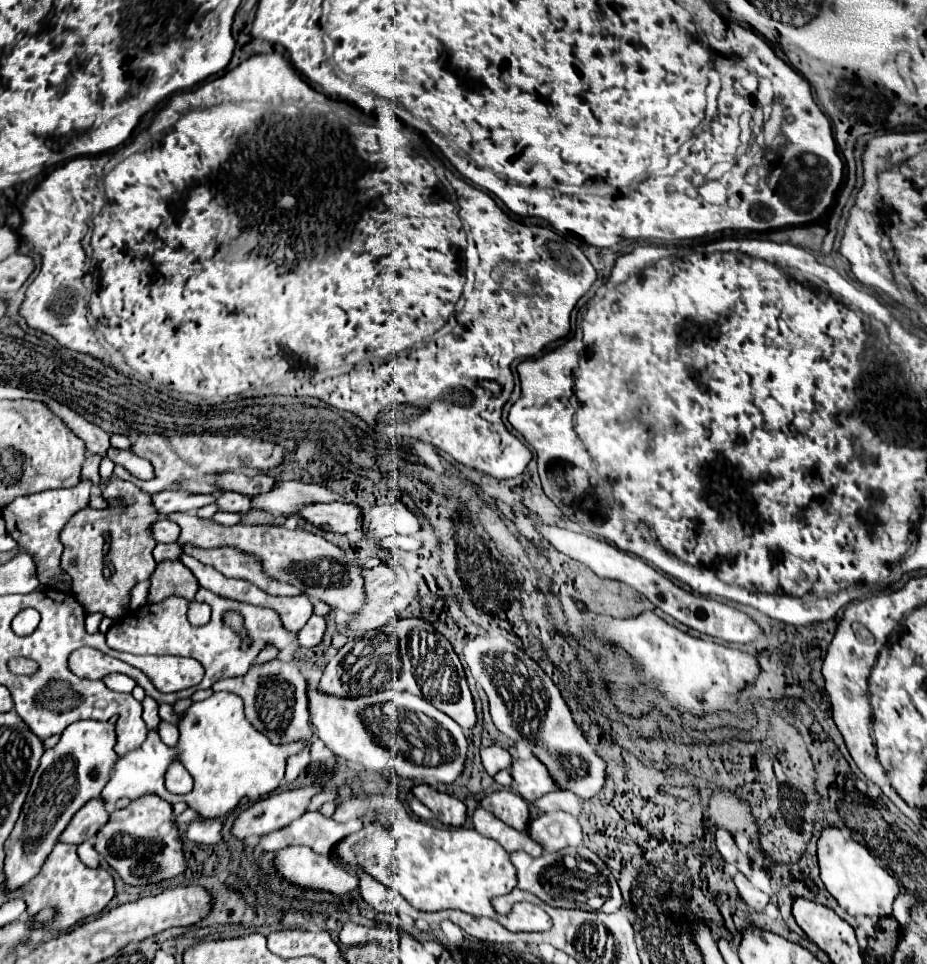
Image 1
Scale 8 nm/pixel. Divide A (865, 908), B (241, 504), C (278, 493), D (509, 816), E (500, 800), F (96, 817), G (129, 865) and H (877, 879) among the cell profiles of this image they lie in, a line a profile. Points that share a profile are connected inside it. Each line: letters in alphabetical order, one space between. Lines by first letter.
A H
B
C
D E
F
G

